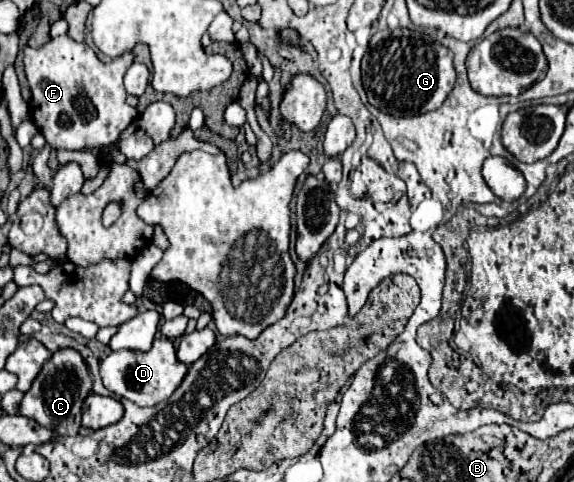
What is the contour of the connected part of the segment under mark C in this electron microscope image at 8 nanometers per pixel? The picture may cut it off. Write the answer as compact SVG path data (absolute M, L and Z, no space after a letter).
M61 349L53 353L47 365L43 365L39 377L33 381L31 391L25 393L19 405L19 415L37 421L55 435L77 435L81 427L81 405L89 393L91 381L87 377L87 365L83 357L73 349Z

